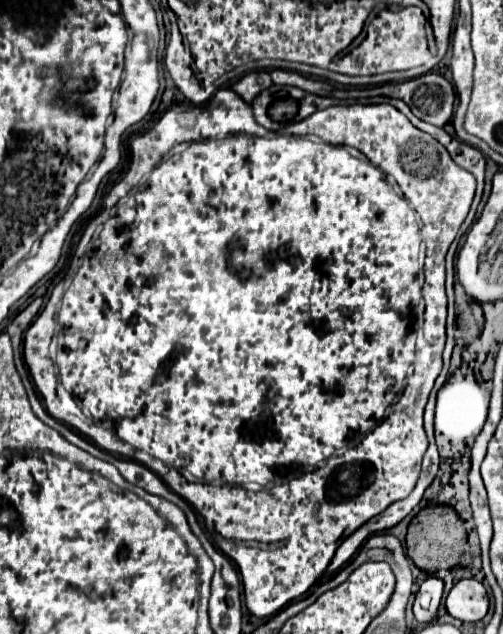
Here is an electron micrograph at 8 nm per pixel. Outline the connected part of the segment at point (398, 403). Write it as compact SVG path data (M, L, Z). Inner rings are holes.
M218 90L218 92L216 92L216 94L214 94L214 96L212 96L212 98L210 98L210 100L208 100L208 102L206 102L206 104L200 104L200 106L192 106L192 104L174 104L174 106L172 106L172 107L171 107L171 108L169 108L169 109L168 109L168 110L167 110L167 111L166 111L166 112L165 112L165 113L164 113L164 114L163 114L163 115L162 115L162 116L161 116L161 118L160 118L160 119L159 119L159 120L158 120L158 122L156 122L156 124L154 124L154 128L152 128L152 130L150 130L150 132L146 132L146 134L142 134L142 136L138 136L138 138L134 138L134 140L132 140L132 144L130 144L130 148L132 148L132 162L134 162L134 164L152 164L152 168L154 168L154 170L150 170L150 172L152 172L152 174L150 174L150 178L148 178L148 182L146 182L146 188L144 188L144 190L138 190L138 192L136 192L136 194L134 194L134 196L132 196L132 198L128 198L128 204L123 204L123 205L120 205L120 206L119 206L119 208L118 208L118 212L116 212L116 216L112 216L112 218L110 218L110 220L108 220L108 222L106 222L106 224L104 224L104 230L102 230L102 232L100 232L100 236L98 236L98 240L96 240L96 244L94 244L94 248L92 248L92 252L88 252L88 254L86 254L86 256L84 256L84 262L82 262L82 266L80 266L80 270L78 270L78 274L76 274L76 276L74 276L74 280L72 280L72 286L70 286L70 288L68 288L68 290L66 290L66 294L64 294L64 298L62 298L62 308L60 308L60 310L59 310L59 312L55 312L55 308L54 308L54 309L52 309L52 308L51 308L51 309L49 309L49 308L48 308L48 304L47 304L47 305L46 305L46 306L45 306L45 307L44 307L44 310L42 310L42 312L40 312L40 314L38 314L38 318L36 318L36 320L34 320L34 322L32 322L32 326L30 326L30 328L28 328L28 332L26 332L26 336L24 336L24 362L26 362L26 366L28 366L28 370L30 370L30 376L32 376L32 380L34 380L34 384L36 384L36 388L38 388L38 392L40 392L40 394L42 394L42 400L44 400L44 406L46 406L46 410L48 410L48 414L50 414L50 416L52 416L52 418L56 418L56 420L60 420L60 422L64 422L64 424L68 424L68 426L70 426L70 428L74 428L74 430L76 430L76 432L80 432L80 434L82 434L82 436L86 436L86 438L88 438L88 440L92 440L92 442L94 442L94 444L96 444L96 446L98 446L98 448L102 448L102 450L108 450L108 452L110 452L110 454L118 454L118 456L126 456L126 458L132 458L132 460L136 460L136 462L140 462L140 464L144 464L144 466L146 466L146 468L150 468L150 470L152 470L152 472L156 472L156 474L158 474L158 476L160 476L160 478L162 478L162 480L164 480L164 482L166 482L166 484L168 484L168 486L170 486L170 488L172 488L172 492L176 492L176 494L178 494L178 496L182 496L182 498L184 498L184 500L188 500L188 504L192 504L192 506L194 506L194 510L196 510L196 512L198 512L198 514L200 514L200 518L202 518L202 520L204 520L204 530L206 530L206 532L208 532L208 536L210 536L210 540L212 540L212 544L214 544L214 546L216 546L216 548L218 548L218 550L222 550L222 552L224 552L224 554L226 554L226 556L228 556L228 558L230 558L230 560L232 560L232 562L234 562L234 564L236 564L236 568L238 568L238 572L240 572L240 576L242 576L242 584L244 584L244 598L246 598L246 606L248 606L248 610L250 610L250 612L252 612L252 614L254 614L254 616L258 616L258 618L264 618L264 616L272 616L272 614L276 614L276 612L278 612L278 610L282 610L282 608L284 608L284 606L286 606L286 604L288 604L288 603L291 603L291 602L292 602L292 601L294 601L294 598L299 598L299 597L301 597L301 596L302 596L302 594L304 594L304 592L306 592L306 590L308 590L308 588L310 588L310 586L312 586L312 584L314 584L314 582L316 582L316 578L318 578L318 576L320 576L320 574L322 574L322 572L324 572L324 570L326 570L326 566L328 566L328 562L330 562L330 560L332 560L332 556L334 556L334 552L336 552L336 548L338 548L338 546L340 546L340 542L342 542L342 540L344 540L344 538L346 538L346 536L350 536L350 534L352 534L352 532L354 532L354 530L356 530L356 528L360 528L360 526L362 526L362 524L364 524L364 522L368 522L368 520L370 520L370 518L374 518L374 516L378 516L378 514L380 514L380 512L384 512L384 510L386 510L386 508L388 508L388 506L390 506L390 504L392 504L392 502L396 502L396 500L402 500L402 498L406 498L406 496L408 496L408 494L410 494L410 492L412 492L412 488L414 488L414 484L416 484L416 480L418 480L418 474L420 474L420 460L422 460L422 456L424 456L424 452L426 452L426 446L428 446L428 440L426 440L426 434L424 434L424 426L422 426L422 414L424 414L424 406L426 406L426 404L427 404L427 401L428 401L428 394L430 394L430 390L432 390L432 386L434 386L434 380L436 380L436 376L438 376L438 374L440 374L440 372L441 372L441 370L442 370L442 352L443 352L443 349L444 349L444 346L445 346L445 342L446 342L446 319L447 319L447 305L448 305L448 300L447 300L447 296L446 296L446 291L445 291L445 281L446 281L446 269L445 269L445 268L444 268L444 256L446 256L446 252L448 252L448 246L450 246L450 244L452 244L452 240L454 240L454 236L456 236L456 232L458 232L458 228L460 228L460 224L462 224L462 222L464 222L464 218L466 218L466 216L467 216L467 214L468 214L468 212L469 212L469 210L470 210L470 206L471 206L471 204L472 204L472 198L474 198L474 190L476 190L476 180L474 180L474 176L472 176L472 174L470 174L470 172L466 172L466 170L464 170L464 168L460 168L460 166L456 166L456 162L454 162L454 160L452 160L452 158L450 158L450 154L448 154L448 150L446 150L446 148L444 148L444 146L442 146L442 144L440 144L440 142L438 142L438 140L434 140L434 138L432 138L432 136L430 136L430 134L426 134L426 132L422 132L422 130L419 130L419 129L418 129L418 128L416 128L416 127L415 127L415 126L414 126L414 124L412 124L412 122L410 122L410 120L408 120L408 118L406 118L406 116L404 116L404 114L402 114L402 112L400 112L400 110L396 110L396 108L394 108L394 106L392 106L392 104L350 104L350 106L330 106L330 108L324 108L324 110L318 110L318 112L314 112L314 114L312 114L312 116L308 116L308 118L306 118L306 120L302 120L302 122L299 122L299 121L298 121L298 122L296 122L296 124L288 124L288 126L286 126L286 128L284 128L284 130L283 130L283 129L281 129L281 130L279 130L279 131L277 131L277 132L270 132L270 134L268 134L268 130L264 130L264 128L260 128L260 126L258 126L258 124L256 124L256 120L254 120L254 116L252 116L252 106L250 106L250 104L248 104L248 102L242 102L242 100L240 100L240 96L236 96L236 92L232 92L232 90ZM182 138L184 138L184 142L186 142L186 144L188 144L188 142L190 142L190 140L196 140L196 142L192 142L192 144L188 144L188 148L186 148L186 150L184 150L184 152L181 152L181 154L180 154L180 156L172 156L172 157L170 157L170 158L168 158L168 159L167 159L167 158L164 158L164 156L166 156L166 154L168 154L168 152L170 152L170 150L172 150L172 148L174 148L174 146L176 146L176 144L182 144L182 142L180 142L180 140L182 140ZM420 272L423 272L423 274L424 274L424 284L422 284L422 286L424 286L424 288L423 288L423 287L421 287L421 294L422 294L422 296L420 296ZM348 276L352 276L352 280L354 280L354 290L352 290L352 294L348 294ZM421 301L423 301L423 302L424 302L424 310L423 310L423 312L422 312L422 314L419 314L419 310L418 310L418 311L417 311L417 310L416 310L416 308L417 308L417 306L418 306L418 305L419 305L419 304L420 304L420 302L421 302ZM346 444L348 444L348 450L350 450L350 452L348 452L348 450L346 450L346 452L344 452L344 454L338 454L338 456L332 456L332 454L334 454L334 452L336 452L336 450L338 450L338 448L344 448L344 446L346 446ZM322 460L326 460L326 462L324 462L324 464L322 464L322 466L320 466L320 468L315 468L315 467L304 467L304 468L303 468L303 473L304 473L304 472L306 472L306 474L302 474L302 476L292 476L292 474L294 474L294 470L296 470L296 468L300 468L300 466L316 466L316 464L318 464L318 462L322 462ZM250 484L260 484L260 488L258 488L258 490L248 490L248 486L250 486Z

